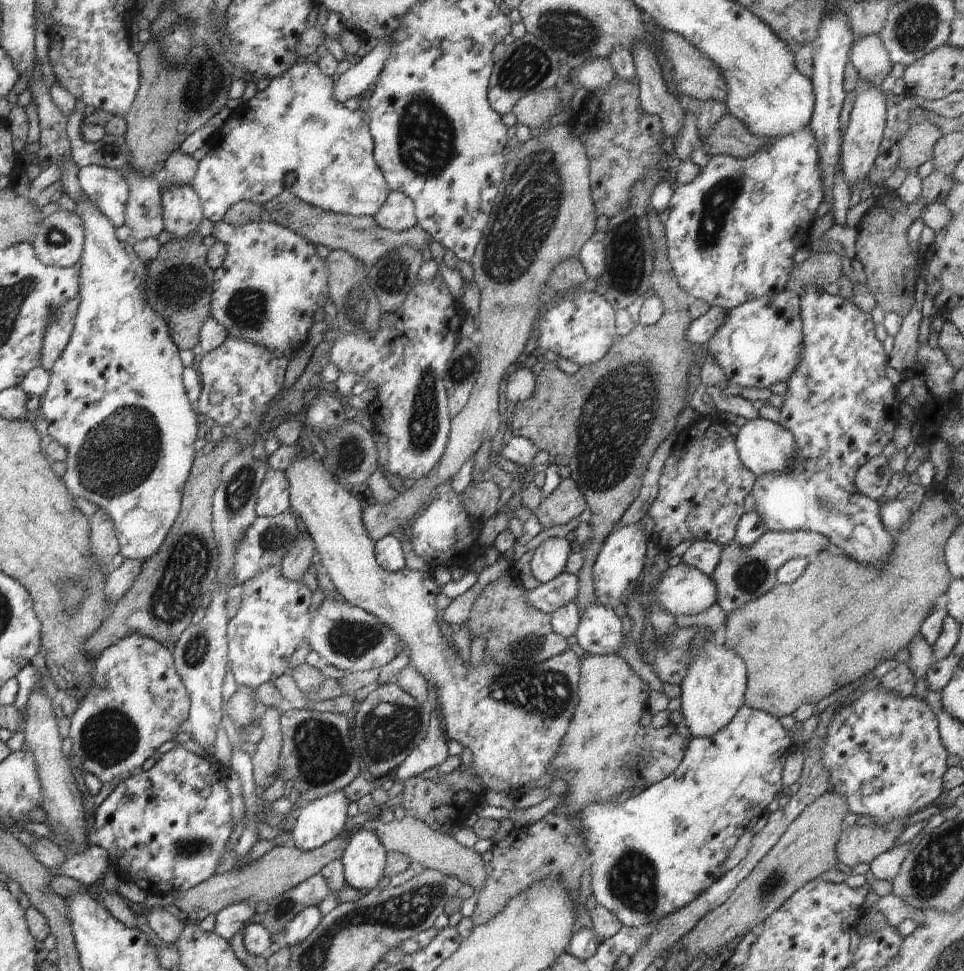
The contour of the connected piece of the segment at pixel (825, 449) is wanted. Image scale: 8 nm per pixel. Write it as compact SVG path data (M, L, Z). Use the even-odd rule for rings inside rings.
M810 285L805 286L799 290L799 299L801 304L801 321L803 324L803 354L801 355L801 362L797 370L792 373L787 380L787 390L783 394L784 405L778 410L777 422L780 423L792 436L795 438L797 451L801 456L801 466L799 468L790 469L780 473L770 473L756 479L753 489L754 500L756 502L756 511L762 519L764 524L770 531L812 531L819 535L824 535L832 544L836 544L840 550L844 550L844 555L850 557L860 564L868 564L874 568L884 566L889 556L895 547L894 535L890 534L882 524L879 518L879 504L877 501L870 500L863 494L858 492L855 485L856 471L864 466L872 457L882 455L882 450L893 440L896 427L902 422L900 414L900 401L898 400L897 388L887 377L885 373L885 366L887 364L887 356L882 346L882 342L876 338L875 324L872 321L871 314L864 313L853 303L852 299L845 299L840 295L830 295L829 293L822 293L821 288L816 290Z

